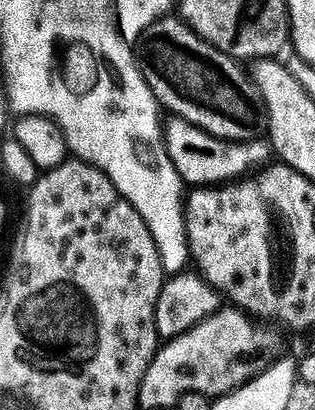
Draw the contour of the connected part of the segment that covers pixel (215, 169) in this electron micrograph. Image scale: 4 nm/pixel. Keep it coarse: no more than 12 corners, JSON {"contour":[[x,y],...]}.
{"contour":[[178,118],[163,141],[187,186],[222,186],[262,169],[266,139],[219,140]]}

